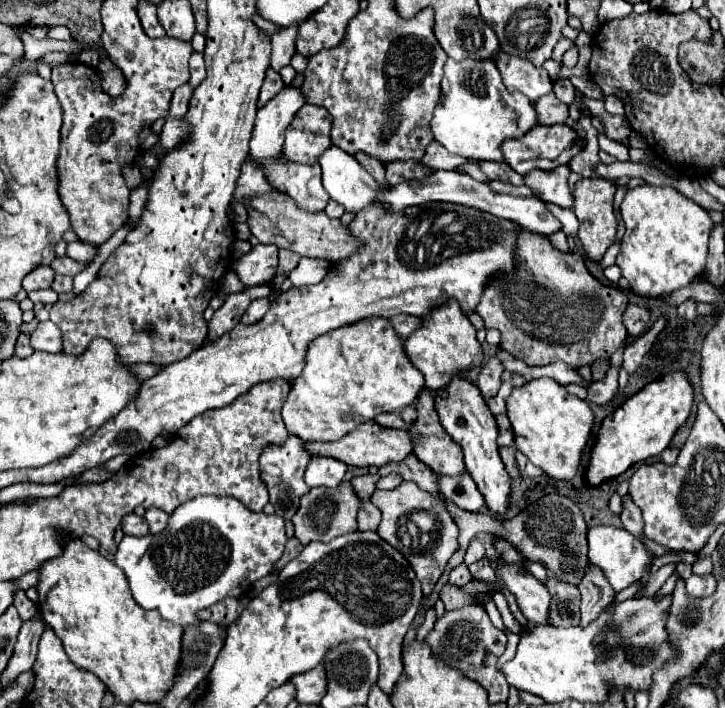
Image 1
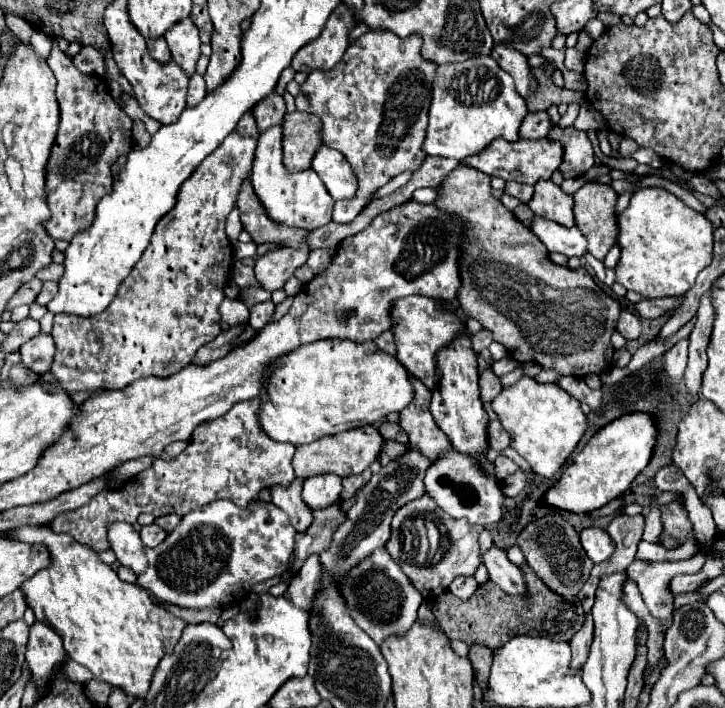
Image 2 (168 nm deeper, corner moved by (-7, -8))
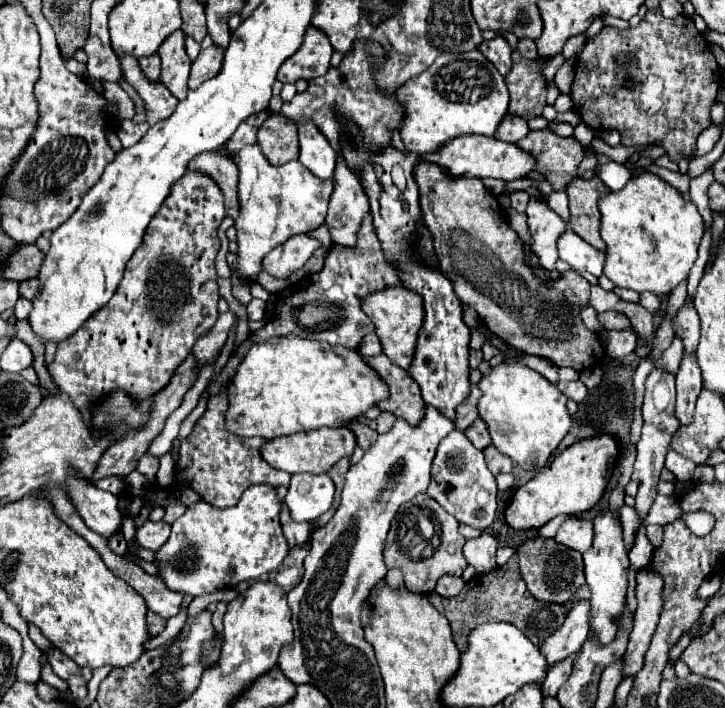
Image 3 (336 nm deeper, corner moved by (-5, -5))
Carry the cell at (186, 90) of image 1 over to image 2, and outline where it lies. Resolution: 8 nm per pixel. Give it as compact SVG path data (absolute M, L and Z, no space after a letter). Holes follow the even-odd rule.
M192 74L190 78L190 86L188 86L188 98L186 98L186 106L194 108L198 106L206 96L206 84L204 78L200 74Z

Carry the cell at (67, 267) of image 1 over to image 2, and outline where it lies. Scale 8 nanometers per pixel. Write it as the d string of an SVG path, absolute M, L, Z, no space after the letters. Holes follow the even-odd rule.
M52 264L44 270L40 270L40 274L36 274L36 278L40 280L60 280L64 274L64 266L62 264Z

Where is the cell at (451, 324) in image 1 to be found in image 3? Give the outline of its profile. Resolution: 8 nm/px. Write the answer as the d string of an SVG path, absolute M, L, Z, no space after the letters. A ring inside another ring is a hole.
M386 287L380 291L370 293L362 299L362 311L374 323L374 331L380 339L382 351L402 369L410 367L410 359L414 357L414 343L418 327L422 327L422 297L416 291L406 287Z

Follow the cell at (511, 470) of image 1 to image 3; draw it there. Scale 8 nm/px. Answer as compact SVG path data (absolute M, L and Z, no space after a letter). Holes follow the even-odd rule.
M488 445L488 447L484 449L484 457L486 457L488 469L490 469L494 475L498 475L498 473L512 473L512 461L510 461L510 457L502 455L496 447Z

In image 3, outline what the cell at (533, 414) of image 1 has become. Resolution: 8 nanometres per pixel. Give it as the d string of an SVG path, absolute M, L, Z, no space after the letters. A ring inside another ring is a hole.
M508 361L490 367L490 371L482 375L478 387L482 391L482 397L478 399L478 415L488 427L492 445L522 469L542 469L572 427L572 419L566 409L568 399L538 371L528 365Z

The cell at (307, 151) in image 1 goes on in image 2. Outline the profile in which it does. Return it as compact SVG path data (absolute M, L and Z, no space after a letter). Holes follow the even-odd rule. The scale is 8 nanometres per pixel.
M292 112L284 116L284 166L290 172L302 172L312 166L312 158L322 142L320 118L314 114Z

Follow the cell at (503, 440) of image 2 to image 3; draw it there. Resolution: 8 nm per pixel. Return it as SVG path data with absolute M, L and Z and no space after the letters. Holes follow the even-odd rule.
M476 419L466 431L464 431L464 435L470 439L470 443L474 445L474 447L478 447L478 449L484 449L484 447L488 447L490 445L490 435L488 435L488 431L486 431L486 425L480 421L480 419Z

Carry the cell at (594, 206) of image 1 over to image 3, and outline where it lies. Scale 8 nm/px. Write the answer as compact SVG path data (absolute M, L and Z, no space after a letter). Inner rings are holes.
M574 177L566 189L572 231L600 251L604 251L606 245L598 235L598 227L600 227L598 197L606 195L608 193L606 189L608 187L598 177L592 179Z

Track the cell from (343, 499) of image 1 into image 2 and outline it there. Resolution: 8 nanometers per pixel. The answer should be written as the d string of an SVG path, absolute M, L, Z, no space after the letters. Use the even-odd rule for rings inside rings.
M338 500L332 506L314 510L314 522L306 530L306 534L312 536L312 544L308 548L308 554L320 554L320 552L328 550L328 546L332 544L332 536L334 536L336 528L346 518L346 512L340 508L340 504L342 502Z

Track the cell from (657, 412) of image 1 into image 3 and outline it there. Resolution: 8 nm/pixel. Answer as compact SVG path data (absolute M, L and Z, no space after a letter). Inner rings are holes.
M600 435L570 445L556 459L546 463L526 485L514 491L504 511L506 523L516 531L528 531L542 527L556 515L580 515L592 509L608 485L606 471L616 459L618 445L610 435Z

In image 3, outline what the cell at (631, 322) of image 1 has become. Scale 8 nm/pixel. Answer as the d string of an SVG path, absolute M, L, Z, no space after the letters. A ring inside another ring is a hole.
M604 311L604 313L598 313L598 321L600 325L606 329L606 331L612 331L612 329L628 329L630 327L630 321L626 319L626 315L618 313L618 311Z

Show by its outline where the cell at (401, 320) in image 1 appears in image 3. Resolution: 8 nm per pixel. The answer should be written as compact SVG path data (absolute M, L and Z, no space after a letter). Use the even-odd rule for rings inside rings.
M374 333L364 335L358 351L360 351L362 355L378 355L378 353L382 353L382 347L380 347L380 343L378 343L378 337L376 337Z

